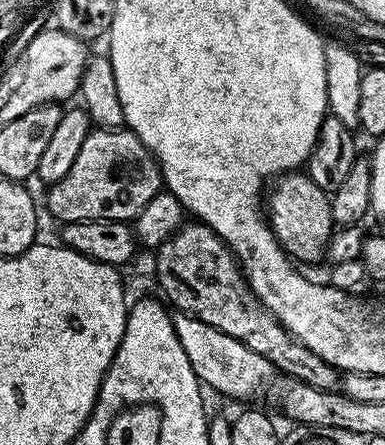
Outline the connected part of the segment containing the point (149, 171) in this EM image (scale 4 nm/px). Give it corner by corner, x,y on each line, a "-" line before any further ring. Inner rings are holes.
128,127
94,128
87,139
83,139
83,147
79,147
79,155
75,155
75,163
71,163
71,171
67,171
67,175
63,175
63,179
54,185
48,186
49,213
58,217
61,223
91,219
115,219
129,223
141,214
143,207
147,207
147,203
151,203
151,199
162,189
161,168
153,158
153,152

